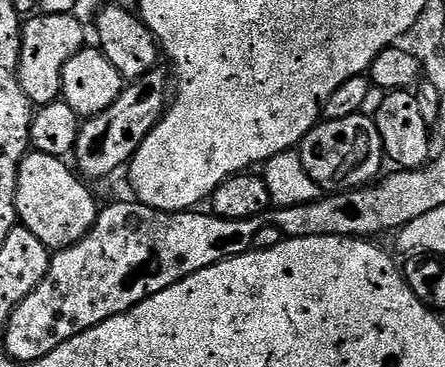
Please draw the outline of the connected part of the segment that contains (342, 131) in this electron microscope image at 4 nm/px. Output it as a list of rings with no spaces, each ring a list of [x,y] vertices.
[[[362,113],[349,115],[349,119],[320,120],[315,128],[303,136],[297,150],[305,171],[328,194],[361,189],[372,184],[384,172],[385,154],[375,118],[366,117]]]

